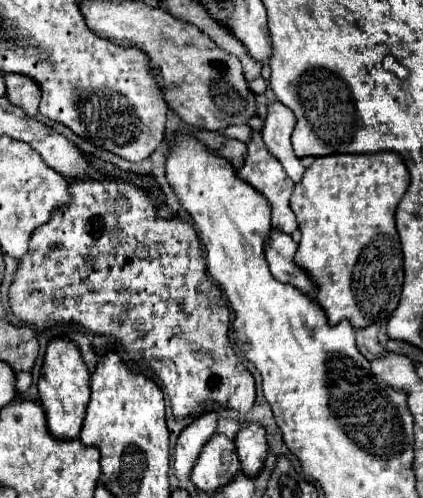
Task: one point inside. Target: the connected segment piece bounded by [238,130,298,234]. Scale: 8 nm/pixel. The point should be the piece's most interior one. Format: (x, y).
(261, 169)

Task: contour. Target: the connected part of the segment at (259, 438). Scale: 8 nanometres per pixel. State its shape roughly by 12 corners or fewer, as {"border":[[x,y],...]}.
{"border":[[244,424],[236,436],[242,472],[256,478],[268,444],[260,424]]}

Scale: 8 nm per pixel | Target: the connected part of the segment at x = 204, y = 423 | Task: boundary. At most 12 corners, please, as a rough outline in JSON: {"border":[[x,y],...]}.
{"border":[[212,412],[186,426],[176,442],[174,474],[186,480],[218,432]]}

